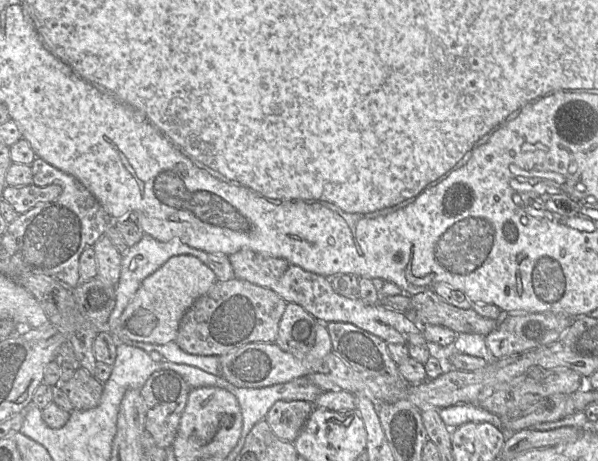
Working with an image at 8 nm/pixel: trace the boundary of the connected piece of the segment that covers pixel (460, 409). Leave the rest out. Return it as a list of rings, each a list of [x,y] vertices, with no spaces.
[[[457,404],[437,411],[442,421],[451,430],[468,422],[488,422],[497,428],[501,428],[502,425],[498,415],[472,404]]]

